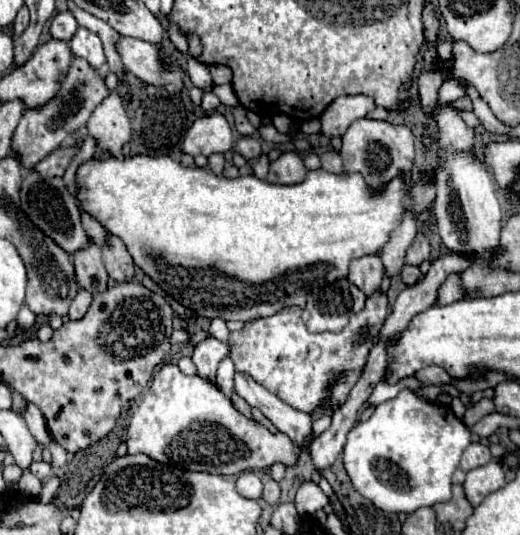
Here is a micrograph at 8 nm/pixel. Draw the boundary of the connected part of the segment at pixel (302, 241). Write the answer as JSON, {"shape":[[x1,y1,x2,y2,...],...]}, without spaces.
{"shape":[[135,155,135,157,127,157,123,161,119,161,115,157,107,157,107,159,91,157,89,161,79,165,79,169,75,173,75,187,77,187,79,207,85,213,89,213,91,217,95,217,107,233,119,237,125,243,125,247,129,249,135,265,139,269,143,269,155,283,161,283,159,287,165,289,167,295,175,297,175,301,179,301,183,307,191,309,193,313,201,315,201,317,207,317,207,319,221,317,225,321,233,319,233,321,241,321,241,323,247,323,247,321,253,321,253,319,259,319,259,317,269,317,269,315,273,315,273,313,277,313,285,307,291,307,291,305,303,307,307,295,313,289,317,289,321,285,327,285,327,283,333,283,335,279,347,277,347,267,349,267,351,259,371,255,371,253,379,253,381,247,387,243,389,233,399,225,399,221,405,213,405,207,403,207,403,195,405,193,409,193,409,197,415,201,415,207,411,207,411,209,419,211,423,219,427,219,427,211,433,209,433,203,435,203,433,173,427,173,425,179,419,181,417,185,409,185,407,181,397,177,391,183,387,183,383,191,373,193,373,191,367,189,365,181,359,173,333,175,333,173,327,173,323,169,317,169,317,171,309,171,303,183,297,183,297,185,271,185,267,181,257,179,255,175,245,175,245,177,237,177,237,179,215,177,211,171,205,171,201,167,183,167,181,163,173,161,167,155,155,155,155,157]]}

